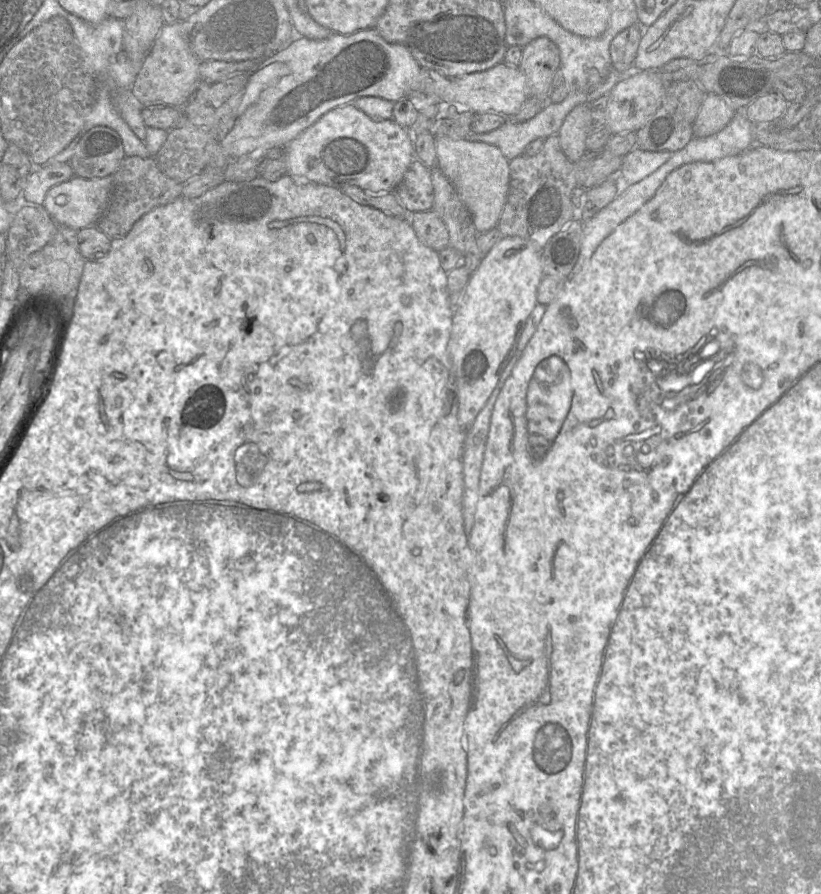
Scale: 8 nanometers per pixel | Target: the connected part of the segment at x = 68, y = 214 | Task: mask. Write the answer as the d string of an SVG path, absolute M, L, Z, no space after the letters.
M74 175L67 181L51 187L46 193L43 207L58 224L75 230L95 225L106 210L113 191L113 176L85 179Z

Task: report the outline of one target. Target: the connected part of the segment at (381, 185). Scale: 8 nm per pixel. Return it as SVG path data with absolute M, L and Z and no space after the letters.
M353 104L336 107L304 130L285 147L288 174L298 180L341 187L345 184L359 186L373 194L393 192L401 183L415 158L413 137L408 129L393 119L376 121Z

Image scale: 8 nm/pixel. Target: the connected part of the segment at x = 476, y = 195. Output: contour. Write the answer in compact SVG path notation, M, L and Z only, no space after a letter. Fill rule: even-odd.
M437 137L437 166L449 179L461 201L471 213L474 226L482 233L498 224L509 190L509 161L494 145L470 141Z

